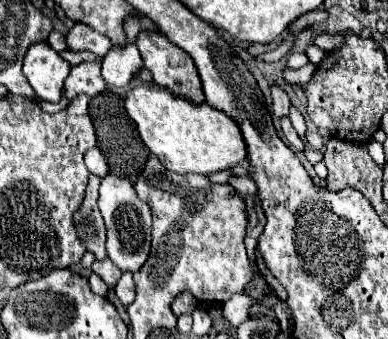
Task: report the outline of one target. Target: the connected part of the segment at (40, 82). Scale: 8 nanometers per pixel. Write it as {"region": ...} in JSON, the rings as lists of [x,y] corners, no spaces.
{"region":[[[33,44],[25,54],[23,74],[27,82],[33,86],[35,94],[47,102],[59,102],[63,82],[69,74],[71,66],[47,44]]]}

